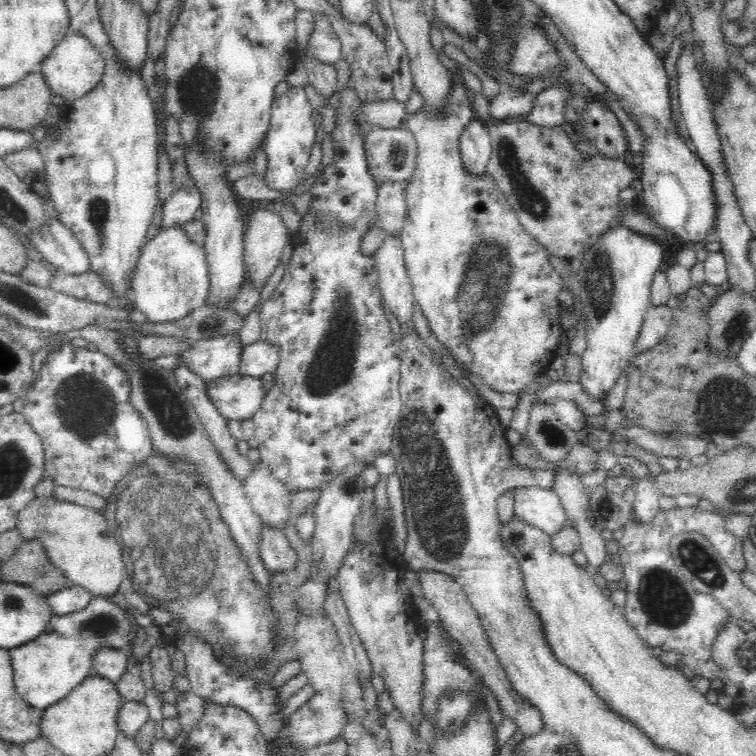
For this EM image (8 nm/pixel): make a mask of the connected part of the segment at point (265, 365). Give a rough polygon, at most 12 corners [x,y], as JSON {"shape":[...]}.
{"shape":[[259,340],[242,346],[239,373],[274,372],[278,347]]}

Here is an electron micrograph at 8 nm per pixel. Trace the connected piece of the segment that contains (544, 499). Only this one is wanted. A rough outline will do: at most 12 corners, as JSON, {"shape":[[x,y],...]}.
{"shape":[[514,491],[515,515],[552,536],[570,526],[559,496]]}

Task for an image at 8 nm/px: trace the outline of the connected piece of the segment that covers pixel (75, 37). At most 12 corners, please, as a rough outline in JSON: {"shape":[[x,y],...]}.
{"shape":[[69,29],[41,74],[67,102],[100,82],[104,59]]}

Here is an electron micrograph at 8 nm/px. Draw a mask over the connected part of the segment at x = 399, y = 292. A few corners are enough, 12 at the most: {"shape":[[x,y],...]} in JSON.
{"shape":[[401,237],[372,255],[386,308],[414,327],[415,296]]}

